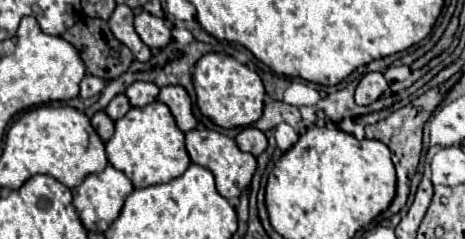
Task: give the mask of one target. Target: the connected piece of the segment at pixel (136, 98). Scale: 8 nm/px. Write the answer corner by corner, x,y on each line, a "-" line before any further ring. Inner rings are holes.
133,82
127,92
129,96
129,102
131,106
147,106
151,102
157,100
157,94
159,94
159,86
155,86
153,82

